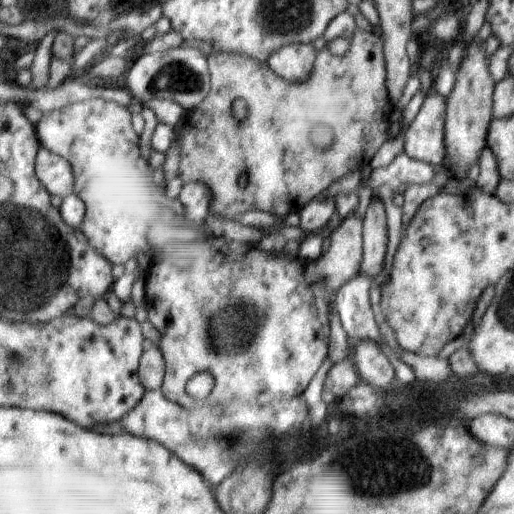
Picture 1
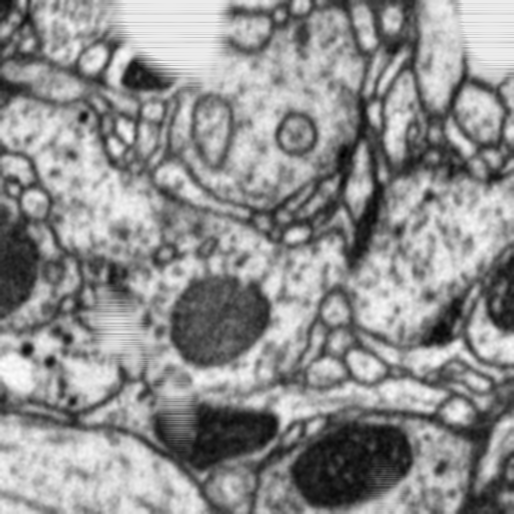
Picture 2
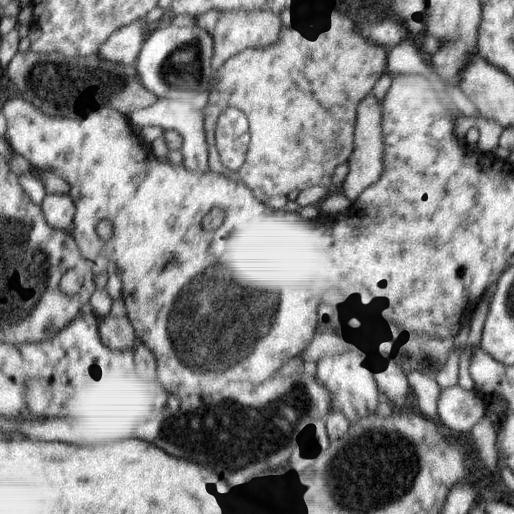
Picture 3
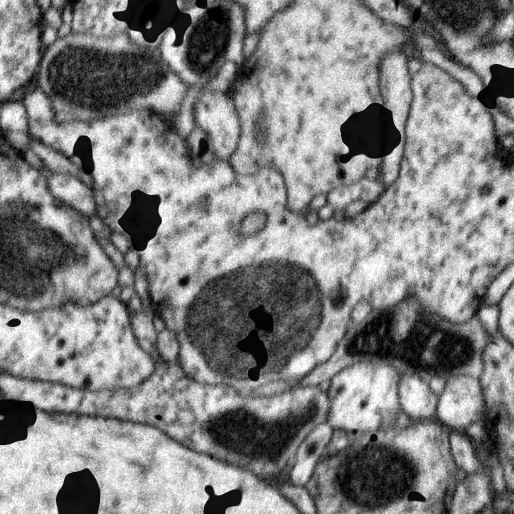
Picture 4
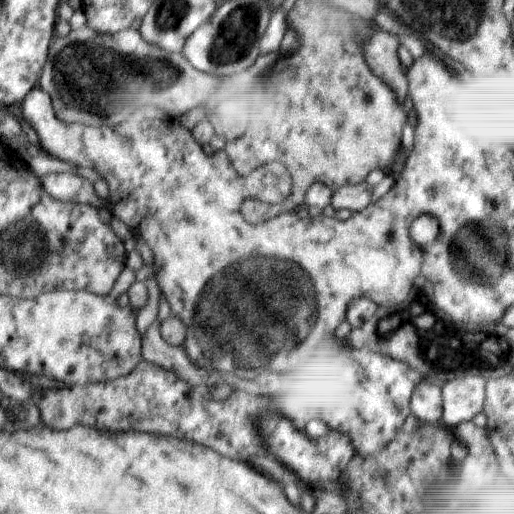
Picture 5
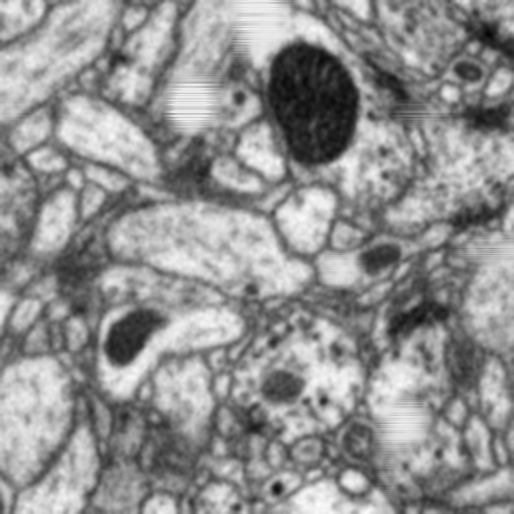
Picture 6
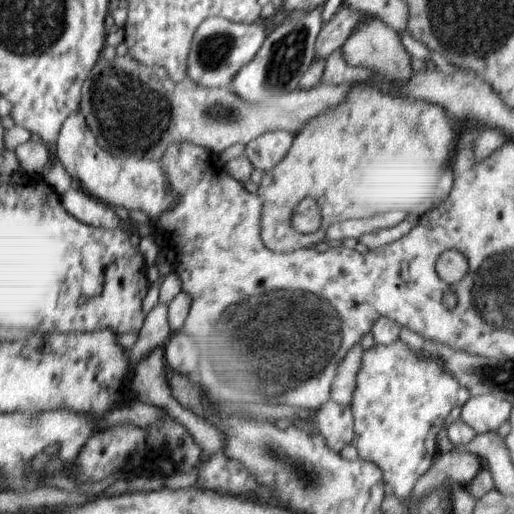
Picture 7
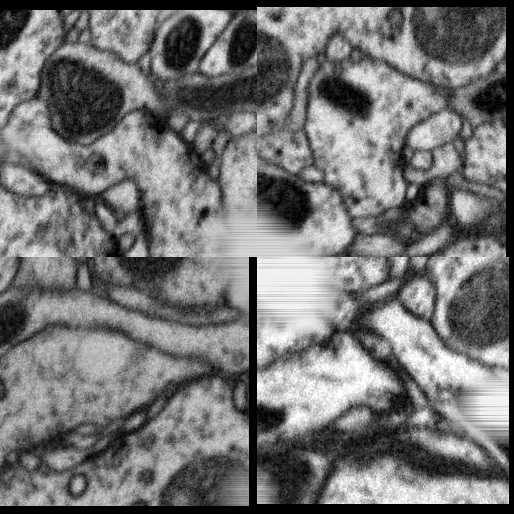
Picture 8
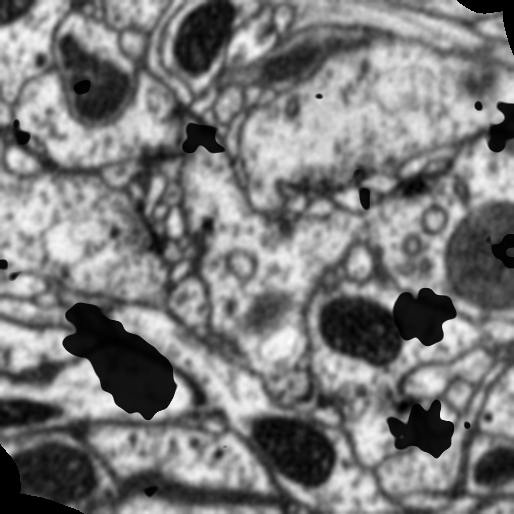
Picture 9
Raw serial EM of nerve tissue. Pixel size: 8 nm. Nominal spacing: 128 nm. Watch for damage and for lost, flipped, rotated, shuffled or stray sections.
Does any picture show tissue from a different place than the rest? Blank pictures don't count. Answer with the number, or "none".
6

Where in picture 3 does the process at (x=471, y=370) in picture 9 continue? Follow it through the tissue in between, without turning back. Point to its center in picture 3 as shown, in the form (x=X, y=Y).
(x=458, y=409)

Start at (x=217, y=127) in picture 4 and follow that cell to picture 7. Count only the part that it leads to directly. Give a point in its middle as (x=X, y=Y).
(x=264, y=153)

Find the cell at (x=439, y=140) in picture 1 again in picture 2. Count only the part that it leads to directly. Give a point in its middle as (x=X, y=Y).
(x=237, y=319)

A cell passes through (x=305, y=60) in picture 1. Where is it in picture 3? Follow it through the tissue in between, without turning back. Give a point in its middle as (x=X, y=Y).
(x=230, y=33)

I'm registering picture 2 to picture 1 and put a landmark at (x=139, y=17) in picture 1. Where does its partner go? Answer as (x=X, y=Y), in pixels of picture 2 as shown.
(x=102, y=18)

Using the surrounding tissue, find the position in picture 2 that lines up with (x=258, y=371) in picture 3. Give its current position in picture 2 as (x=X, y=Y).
(x=251, y=374)

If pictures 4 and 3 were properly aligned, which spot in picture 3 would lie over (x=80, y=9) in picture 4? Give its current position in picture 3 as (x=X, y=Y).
(x=50, y=16)

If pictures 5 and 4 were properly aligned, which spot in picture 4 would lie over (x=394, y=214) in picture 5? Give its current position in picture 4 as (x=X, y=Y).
(x=393, y=209)

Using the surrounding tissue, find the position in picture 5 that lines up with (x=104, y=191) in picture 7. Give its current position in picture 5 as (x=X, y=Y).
(x=69, y=156)

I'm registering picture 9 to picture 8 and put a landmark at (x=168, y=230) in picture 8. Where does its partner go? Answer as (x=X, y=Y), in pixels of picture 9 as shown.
(x=188, y=206)

